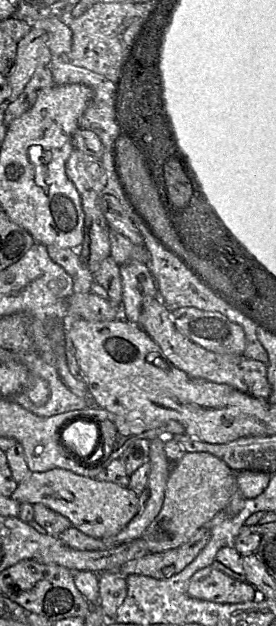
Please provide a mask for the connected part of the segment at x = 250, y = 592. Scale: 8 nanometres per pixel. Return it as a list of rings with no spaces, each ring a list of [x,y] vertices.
[[[212,565],[195,572],[187,586],[192,598],[226,604],[254,601],[258,592],[249,582],[234,579]]]

